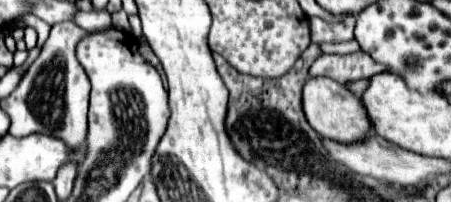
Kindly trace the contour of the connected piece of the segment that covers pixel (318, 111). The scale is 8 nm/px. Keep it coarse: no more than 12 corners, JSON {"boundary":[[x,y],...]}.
{"boundary":[[308,78],[304,114],[328,140],[364,142],[374,124],[346,86]]}

